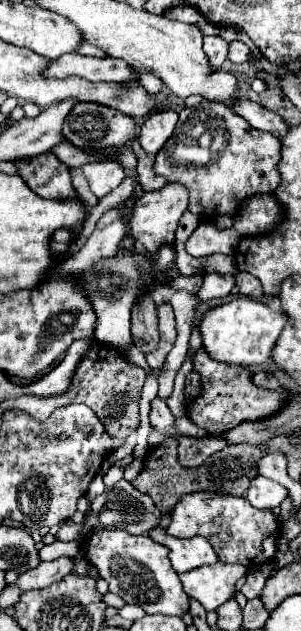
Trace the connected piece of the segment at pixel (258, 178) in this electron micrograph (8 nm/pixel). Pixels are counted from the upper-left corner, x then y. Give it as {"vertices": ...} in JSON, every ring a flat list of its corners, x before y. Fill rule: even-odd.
{"vertices":[[202,101,194,107,186,107,180,113,176,131,168,139,168,143,158,151,154,159,154,173,166,177,172,183,182,183,190,193,188,209,196,215,218,217,222,213,236,215,240,203,256,193,272,193,278,187,280,173,276,171,280,161,280,141,268,131,258,131,250,127,246,119,240,119,230,107,224,103],[208,133,212,137,210,147,214,151,210,163,206,165,176,165,170,161,172,147,176,143,182,145,198,145,198,139]]}

